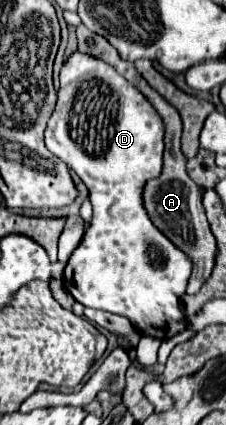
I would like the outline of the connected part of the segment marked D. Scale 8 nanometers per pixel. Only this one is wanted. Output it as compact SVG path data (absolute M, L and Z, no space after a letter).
M78 53L66 61L58 89L58 103L54 115L48 121L44 141L46 147L84 181L90 191L94 215L88 233L82 237L80 245L68 259L68 265L64 269L64 285L84 307L122 315L140 335L150 335L156 339L168 339L188 327L188 319L180 303L192 271L190 257L152 225L142 207L144 183L152 177L158 177L162 171L162 137L162 119L154 107L110 65Z

